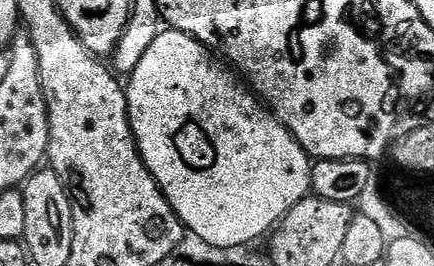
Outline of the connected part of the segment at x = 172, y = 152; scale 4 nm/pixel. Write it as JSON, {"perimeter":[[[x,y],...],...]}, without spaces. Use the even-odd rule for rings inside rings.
{"perimeter":[[[171,28],[162,31],[155,39],[155,43],[151,43],[151,47],[143,55],[143,59],[139,59],[139,67],[135,67],[135,71],[128,74],[125,98],[129,104],[129,122],[133,128],[133,138],[137,141],[137,149],[141,152],[141,158],[147,171],[151,171],[155,183],[159,183],[167,203],[171,203],[171,207],[175,211],[175,215],[179,215],[182,225],[192,236],[194,233],[203,244],[210,245],[213,249],[237,249],[240,245],[249,245],[252,241],[259,240],[265,232],[266,236],[270,230],[280,225],[291,211],[291,207],[295,207],[295,203],[310,196],[313,166],[309,154],[289,134],[288,129],[269,112],[268,108],[214,56],[211,50],[206,45],[198,43],[191,35]]]}

